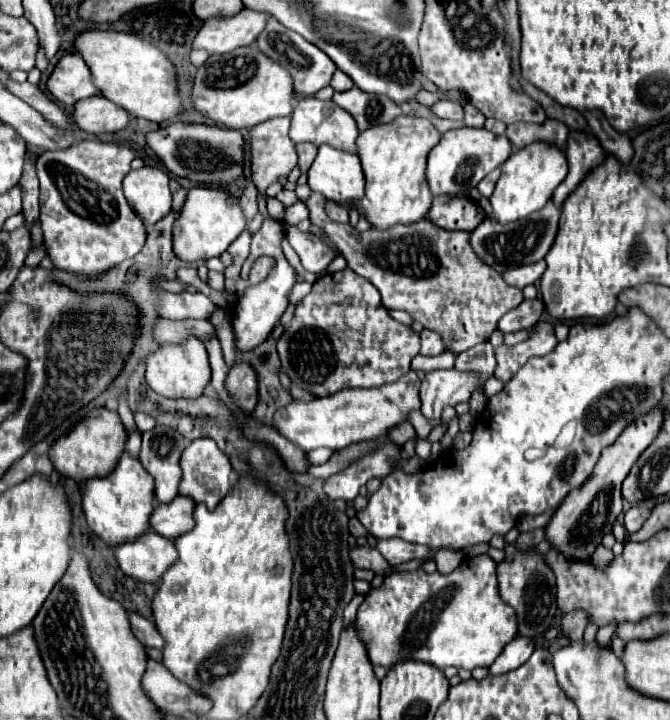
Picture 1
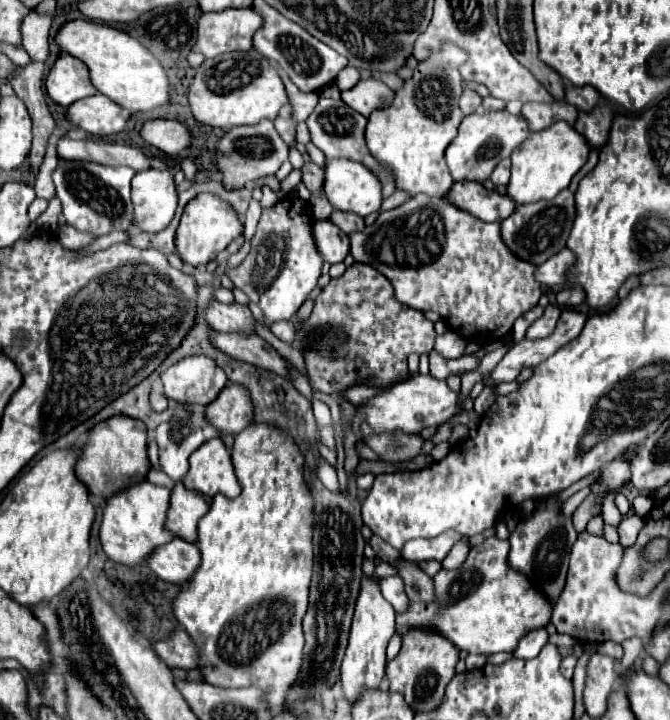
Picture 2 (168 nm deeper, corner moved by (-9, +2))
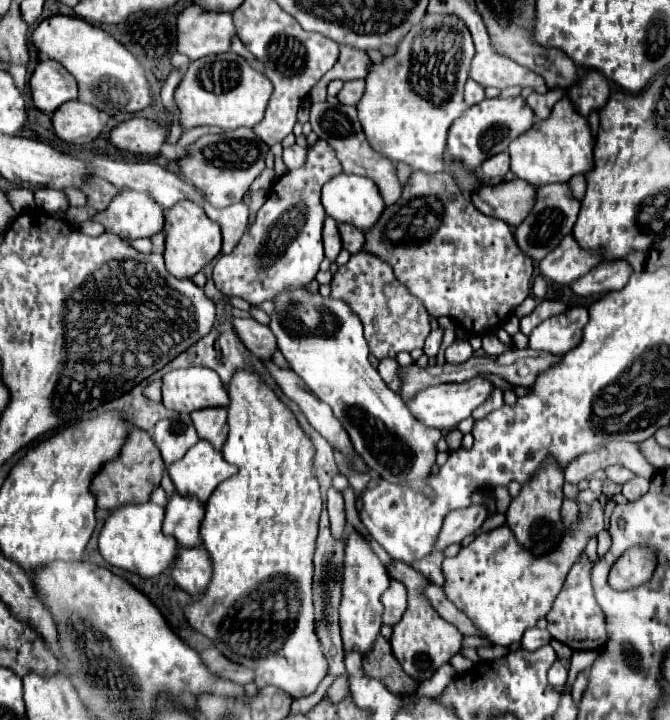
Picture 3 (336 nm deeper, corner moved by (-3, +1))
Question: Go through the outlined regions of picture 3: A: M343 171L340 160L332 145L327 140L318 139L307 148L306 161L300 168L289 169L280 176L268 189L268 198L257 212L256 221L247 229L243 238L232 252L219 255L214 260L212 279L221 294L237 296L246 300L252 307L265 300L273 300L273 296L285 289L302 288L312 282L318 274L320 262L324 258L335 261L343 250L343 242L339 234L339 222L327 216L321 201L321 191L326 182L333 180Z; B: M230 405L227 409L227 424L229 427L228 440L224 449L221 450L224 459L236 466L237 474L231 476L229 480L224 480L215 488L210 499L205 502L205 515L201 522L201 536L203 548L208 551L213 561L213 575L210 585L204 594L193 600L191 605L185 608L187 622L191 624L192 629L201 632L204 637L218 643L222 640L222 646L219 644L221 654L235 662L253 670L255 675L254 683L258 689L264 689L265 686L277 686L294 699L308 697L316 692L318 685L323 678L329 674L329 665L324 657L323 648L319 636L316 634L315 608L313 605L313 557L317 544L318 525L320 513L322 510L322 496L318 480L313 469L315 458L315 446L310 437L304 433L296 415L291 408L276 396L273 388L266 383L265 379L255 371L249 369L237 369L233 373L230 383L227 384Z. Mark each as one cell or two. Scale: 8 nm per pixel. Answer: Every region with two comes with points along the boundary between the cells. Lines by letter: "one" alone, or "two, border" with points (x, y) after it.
A: two, border (327, 216), (324, 219), (321, 231), (322, 247), (325, 256)
B: one

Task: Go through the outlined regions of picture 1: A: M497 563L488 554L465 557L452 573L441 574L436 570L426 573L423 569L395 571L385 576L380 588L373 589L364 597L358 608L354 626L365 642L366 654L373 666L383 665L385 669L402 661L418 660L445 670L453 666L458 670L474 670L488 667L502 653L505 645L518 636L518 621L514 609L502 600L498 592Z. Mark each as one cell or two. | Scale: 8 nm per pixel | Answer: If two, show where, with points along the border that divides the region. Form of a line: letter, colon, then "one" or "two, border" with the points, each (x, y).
A: one

